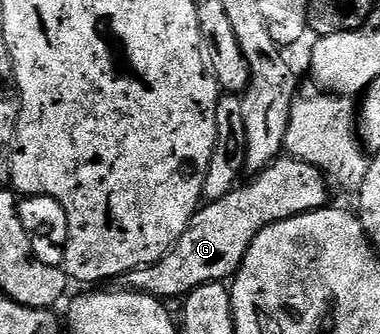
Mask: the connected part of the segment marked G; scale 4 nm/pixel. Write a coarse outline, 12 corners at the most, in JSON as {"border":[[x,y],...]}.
{"border":[[279,157],[206,202],[131,291],[170,301],[232,280],[263,228],[331,203],[330,180]]}

